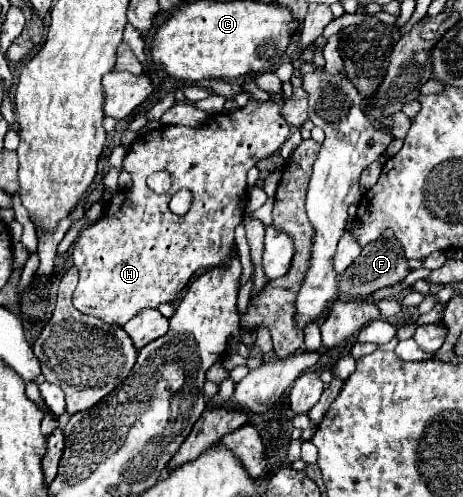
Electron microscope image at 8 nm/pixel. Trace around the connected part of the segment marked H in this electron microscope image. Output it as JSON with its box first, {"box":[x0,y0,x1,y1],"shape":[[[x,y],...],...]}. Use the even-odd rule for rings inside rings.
{"box":[72,98,290,326],"shape":[[[250,98],[248,104],[236,112],[212,116],[214,118],[200,130],[192,130],[188,126],[160,126],[138,136],[138,140],[130,146],[123,161],[123,167],[131,172],[133,181],[132,190],[126,192],[128,200],[110,200],[104,216],[94,226],[82,230],[74,244],[72,256],[74,266],[80,270],[80,282],[72,300],[82,314],[124,326],[144,308],[158,308],[164,302],[174,302],[198,268],[218,268],[236,256],[234,228],[240,224],[246,206],[246,172],[256,166],[258,160],[278,152],[290,134],[290,126],[280,114],[280,104],[274,100],[262,102]],[[160,170],[168,170],[172,174],[172,188],[166,194],[156,194],[146,186],[146,178]],[[180,188],[192,192],[192,206],[184,216],[176,216],[168,210],[170,198]]]}

